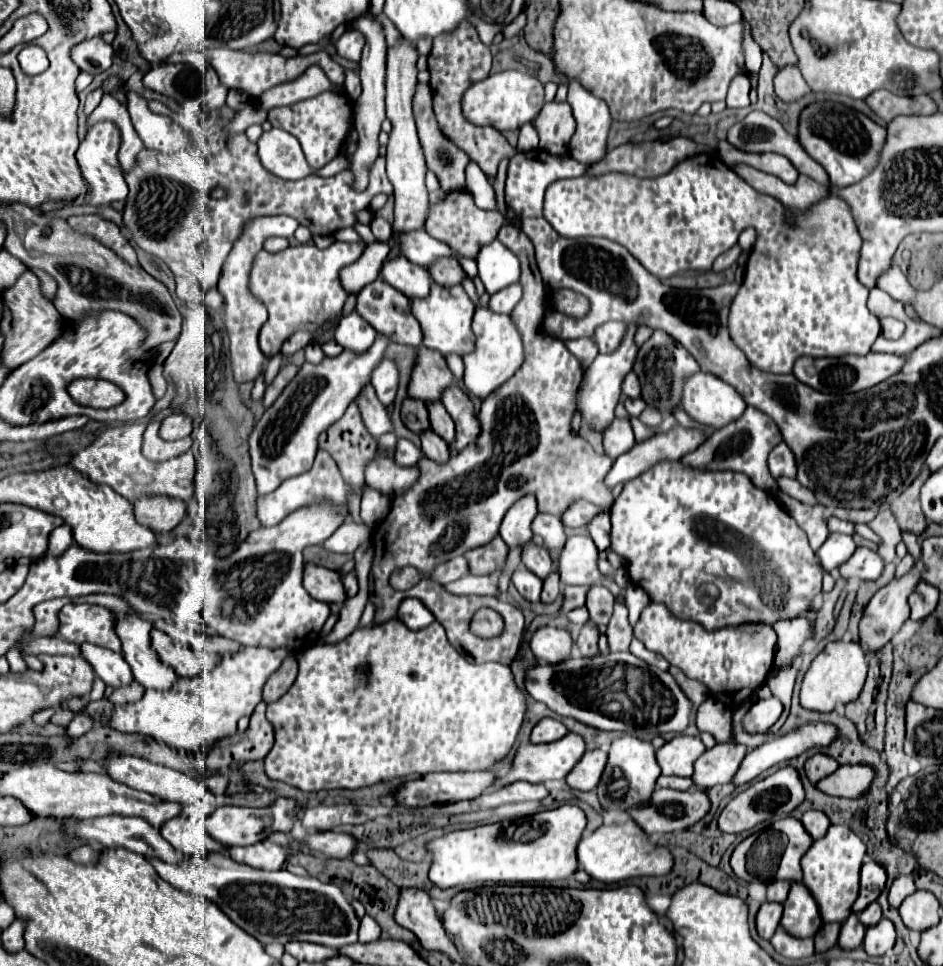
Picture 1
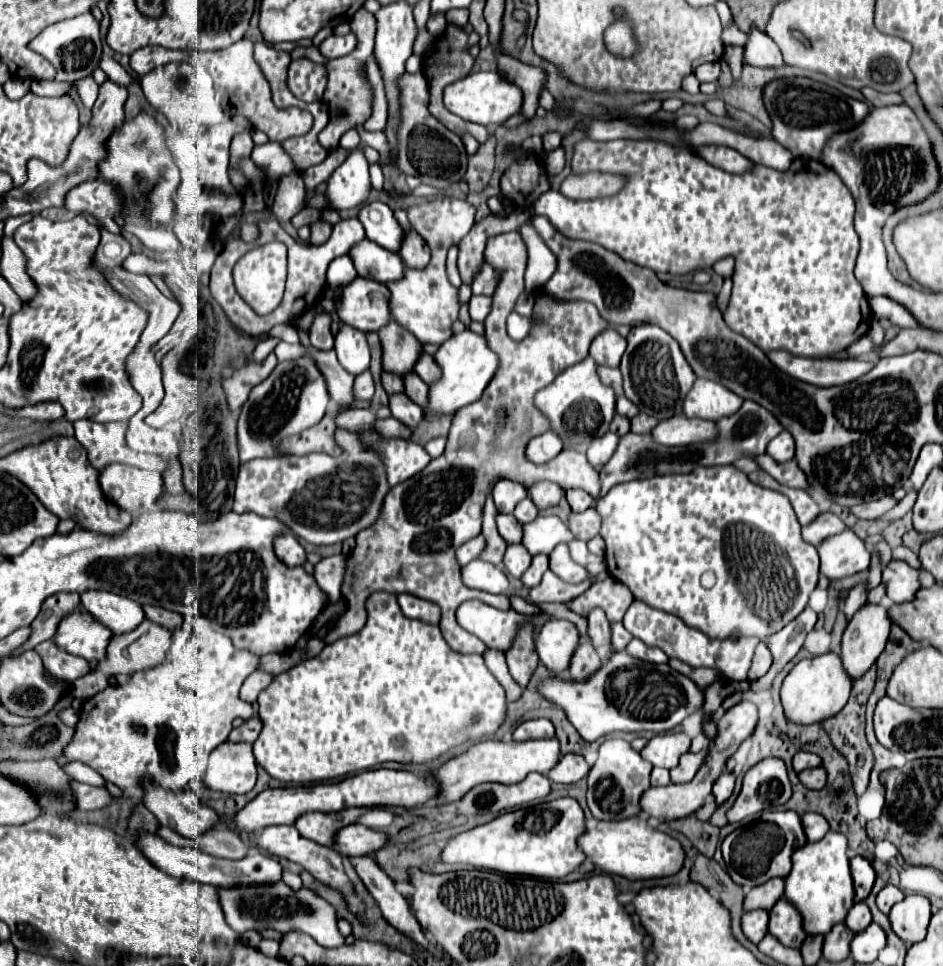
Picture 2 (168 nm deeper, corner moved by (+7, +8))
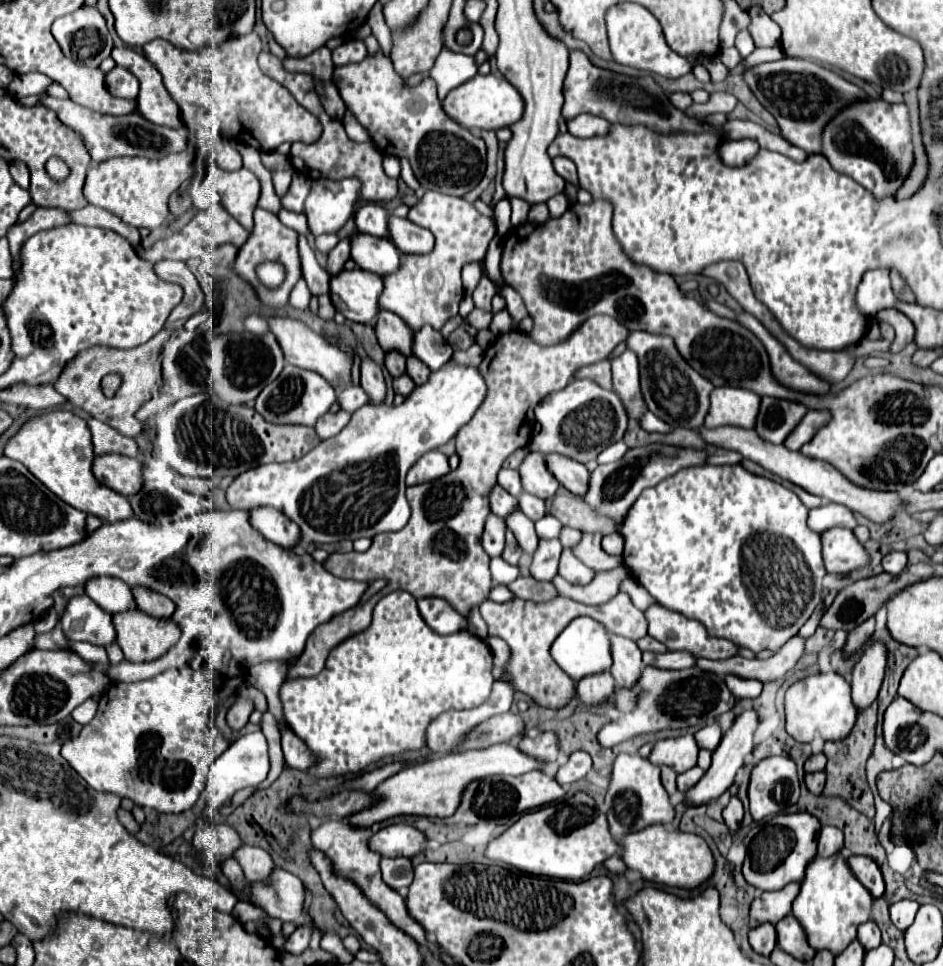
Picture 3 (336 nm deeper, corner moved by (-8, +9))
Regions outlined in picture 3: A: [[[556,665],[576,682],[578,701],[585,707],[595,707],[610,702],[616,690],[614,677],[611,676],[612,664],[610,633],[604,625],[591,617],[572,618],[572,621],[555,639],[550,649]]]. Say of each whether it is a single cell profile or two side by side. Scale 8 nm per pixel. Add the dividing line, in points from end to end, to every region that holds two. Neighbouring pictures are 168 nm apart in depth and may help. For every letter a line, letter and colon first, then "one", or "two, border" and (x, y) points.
A: two, border (609, 671), (591, 673), (583, 676), (576, 682)

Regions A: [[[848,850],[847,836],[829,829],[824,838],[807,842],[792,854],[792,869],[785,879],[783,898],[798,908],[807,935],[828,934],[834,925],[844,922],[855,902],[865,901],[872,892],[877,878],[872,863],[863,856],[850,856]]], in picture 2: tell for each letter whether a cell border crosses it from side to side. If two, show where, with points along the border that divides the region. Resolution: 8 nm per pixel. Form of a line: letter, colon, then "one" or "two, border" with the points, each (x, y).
A: two, border (851, 856), (849, 869), (854, 890), (853, 899), (855, 901)

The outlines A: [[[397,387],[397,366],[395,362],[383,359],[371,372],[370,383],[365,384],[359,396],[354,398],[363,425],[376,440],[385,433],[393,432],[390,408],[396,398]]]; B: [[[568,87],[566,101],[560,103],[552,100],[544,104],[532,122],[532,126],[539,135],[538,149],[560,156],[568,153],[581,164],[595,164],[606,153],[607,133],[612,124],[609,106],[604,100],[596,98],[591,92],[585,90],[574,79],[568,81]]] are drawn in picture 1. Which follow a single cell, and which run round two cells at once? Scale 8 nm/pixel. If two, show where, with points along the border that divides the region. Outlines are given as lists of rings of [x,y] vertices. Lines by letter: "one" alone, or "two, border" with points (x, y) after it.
A: two, border (370, 383), (376, 397), (389, 408)
B: two, border (566, 101), (575, 120), (574, 132), (567, 148), (568, 152)

